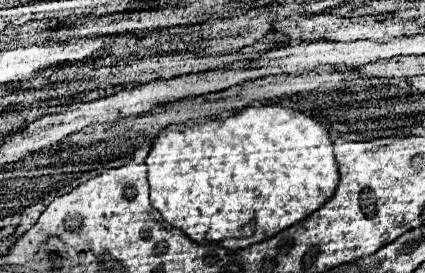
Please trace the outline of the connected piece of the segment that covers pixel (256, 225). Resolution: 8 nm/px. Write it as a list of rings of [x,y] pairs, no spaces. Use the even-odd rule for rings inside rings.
[[[280,105],[246,107],[246,109],[238,111],[238,113],[228,115],[226,119],[212,117],[212,119],[206,119],[204,123],[198,123],[198,125],[192,125],[192,127],[184,127],[182,131],[166,127],[156,137],[156,141],[154,141],[154,145],[152,145],[150,153],[148,153],[148,159],[146,159],[146,167],[148,167],[148,183],[150,183],[150,201],[152,201],[152,207],[162,213],[164,221],[168,225],[172,225],[172,227],[182,229],[196,243],[214,241],[214,243],[220,243],[222,247],[228,247],[228,249],[250,247],[252,243],[264,241],[264,239],[272,237],[274,233],[278,233],[278,231],[294,225],[296,221],[308,217],[310,211],[318,209],[334,193],[334,189],[338,185],[338,165],[334,161],[332,141],[328,137],[328,131],[312,115],[296,111],[296,109],[286,109],[286,107],[280,107]]]

